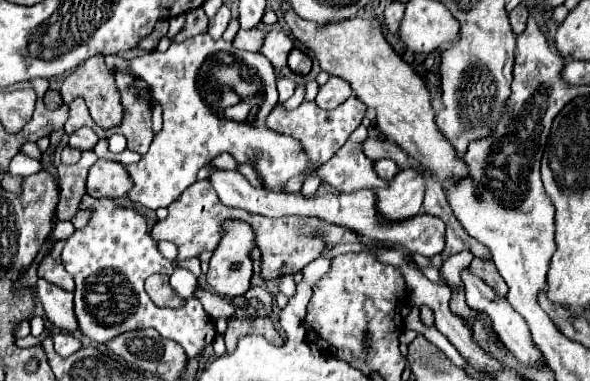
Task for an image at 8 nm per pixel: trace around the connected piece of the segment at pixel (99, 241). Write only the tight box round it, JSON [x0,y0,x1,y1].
[61,195,217,359]

